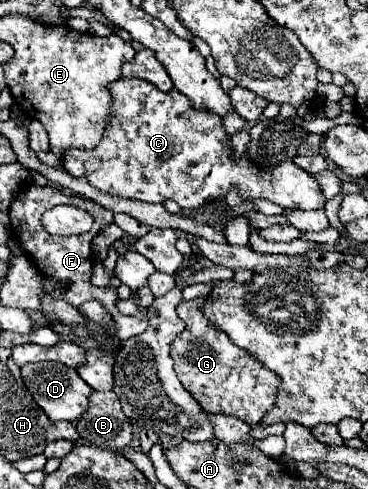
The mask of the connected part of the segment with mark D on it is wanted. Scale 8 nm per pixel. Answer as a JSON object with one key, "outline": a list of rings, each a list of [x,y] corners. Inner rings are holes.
{"outline":[[[40,362],[40,364],[22,366],[20,370],[22,370],[22,380],[24,380],[28,392],[32,394],[36,404],[48,414],[50,420],[74,422],[76,416],[80,416],[84,412],[84,408],[88,406],[88,394],[92,390],[88,388],[88,384],[84,384],[84,380],[78,376],[78,372],[74,368],[68,368],[64,364]]]}

